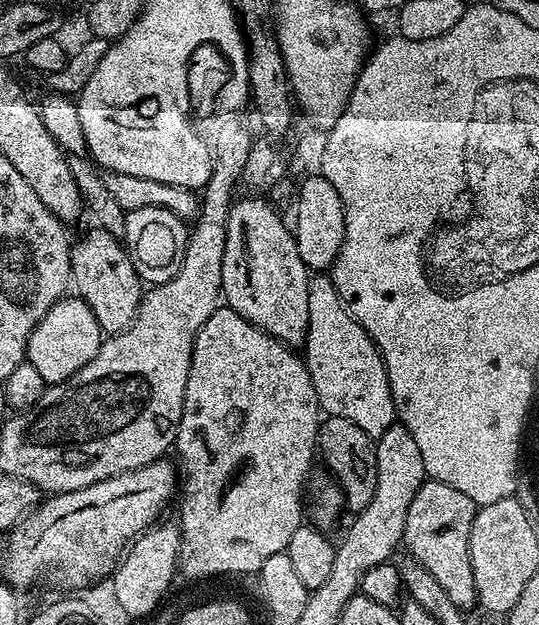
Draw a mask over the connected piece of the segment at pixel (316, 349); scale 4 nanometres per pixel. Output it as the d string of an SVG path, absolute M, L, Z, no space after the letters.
M320 272L308 283L310 292L310 320L308 335L302 347L302 357L308 365L310 380L314 380L314 392L318 392L321 411L328 416L342 416L342 420L350 420L350 424L358 424L362 432L377 439L386 432L396 421L394 396L390 392L390 380L384 367L380 350L373 344L372 337L352 318L344 301L338 296L338 288L334 288L331 277Z

